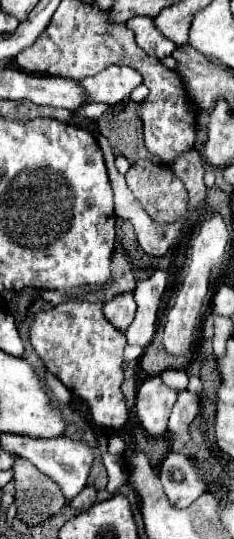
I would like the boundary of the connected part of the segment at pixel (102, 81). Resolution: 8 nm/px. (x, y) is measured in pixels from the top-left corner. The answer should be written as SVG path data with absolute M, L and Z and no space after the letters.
M108 66L100 74L84 78L80 84L88 90L90 102L118 104L130 96L136 86L142 84L142 74L130 66Z

